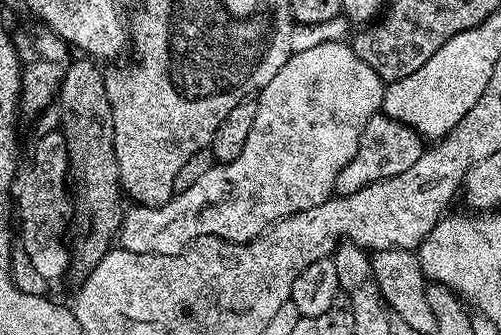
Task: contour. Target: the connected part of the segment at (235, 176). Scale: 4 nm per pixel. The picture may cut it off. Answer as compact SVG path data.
M350 42L326 43L292 53L285 65L277 69L273 81L258 92L257 117L253 117L253 129L249 129L245 149L233 161L216 163L209 173L204 173L189 189L176 193L165 205L128 206L119 226L118 246L129 253L180 255L196 239L204 239L206 235L226 239L228 243L247 243L267 232L277 221L321 205L332 198L337 173L353 161L365 125L380 114L384 86L382 77L357 57Z

